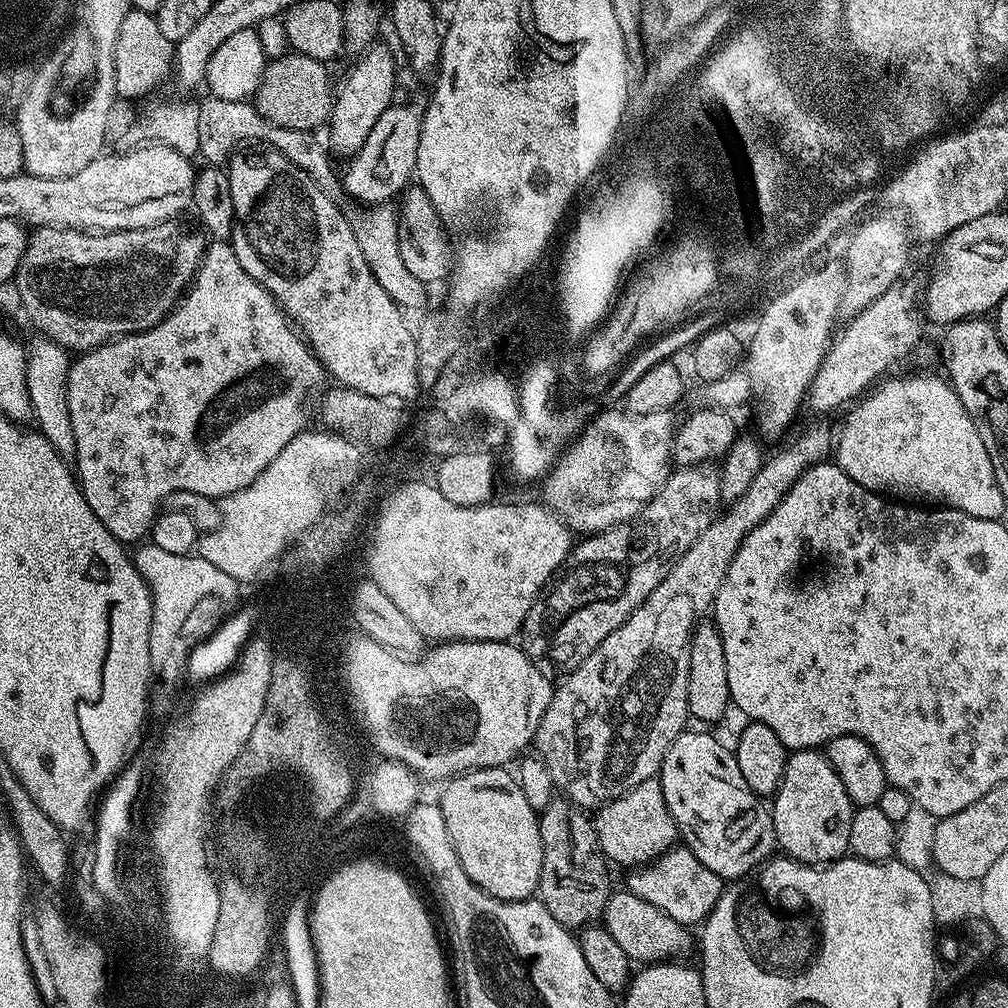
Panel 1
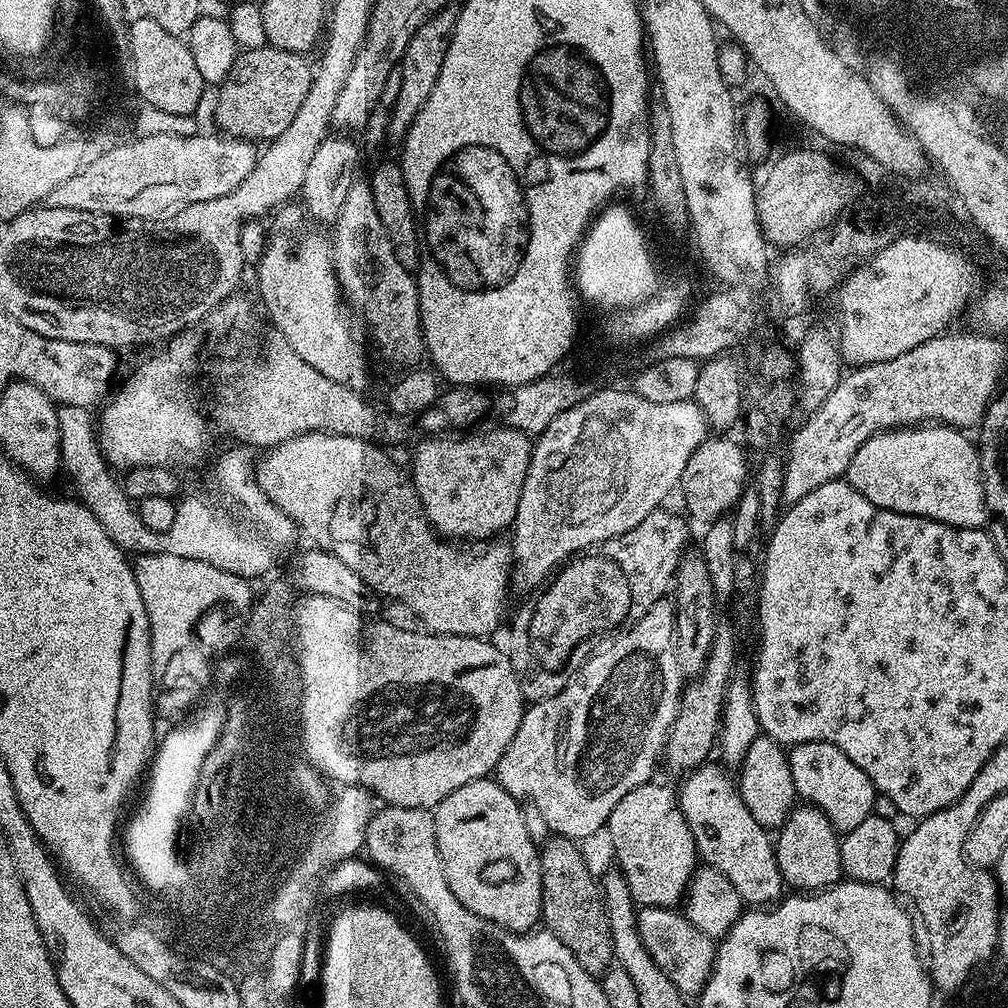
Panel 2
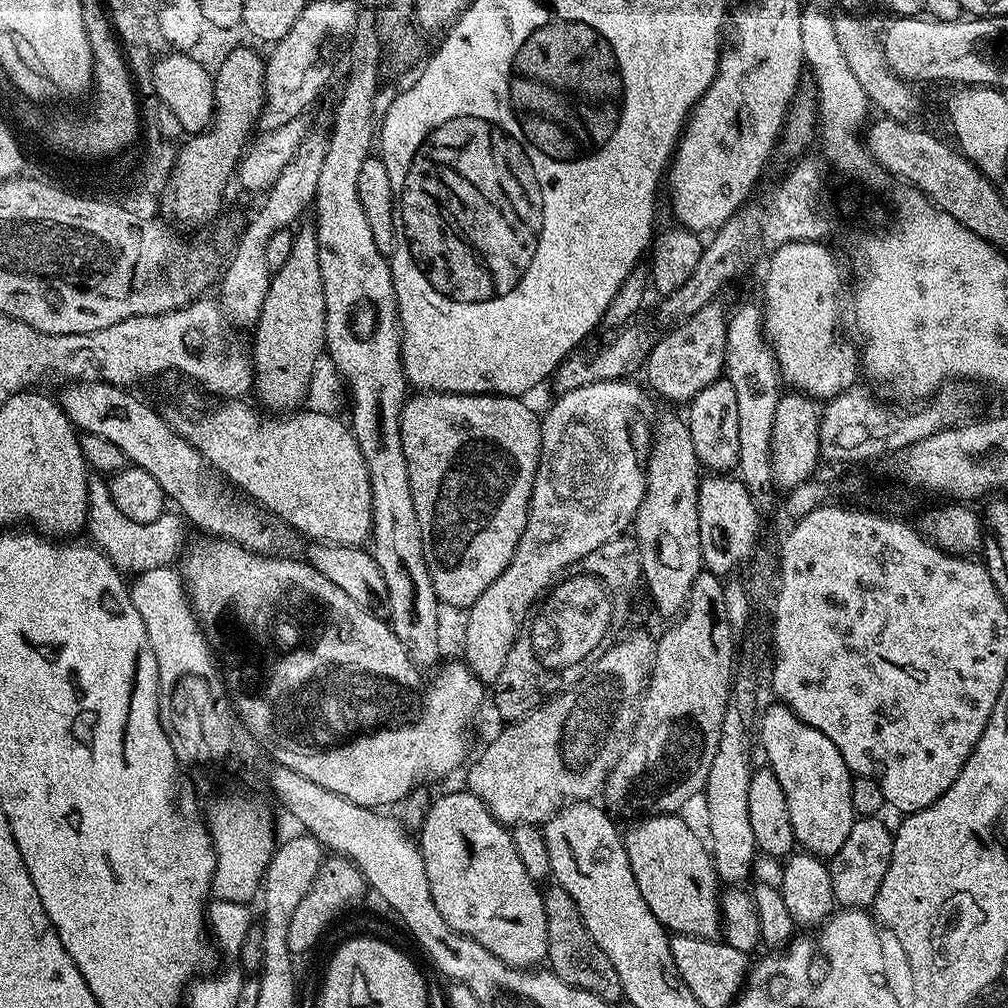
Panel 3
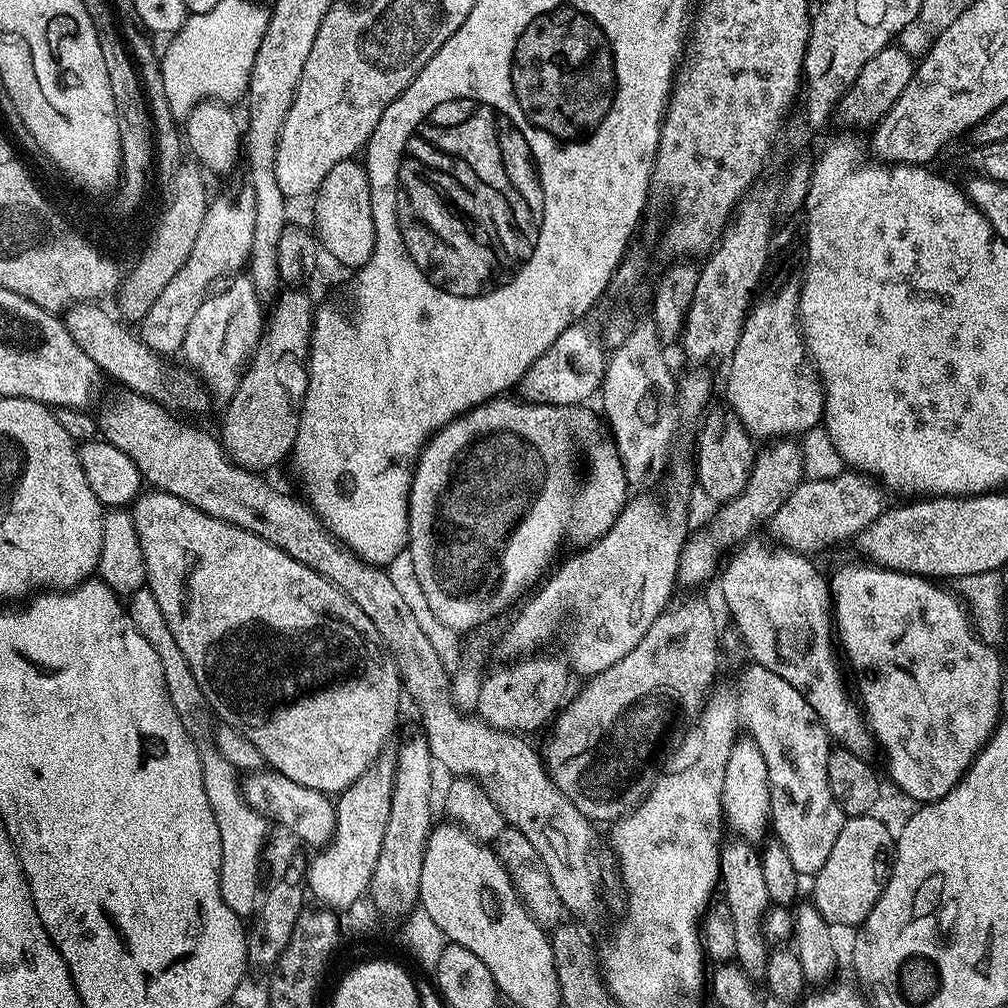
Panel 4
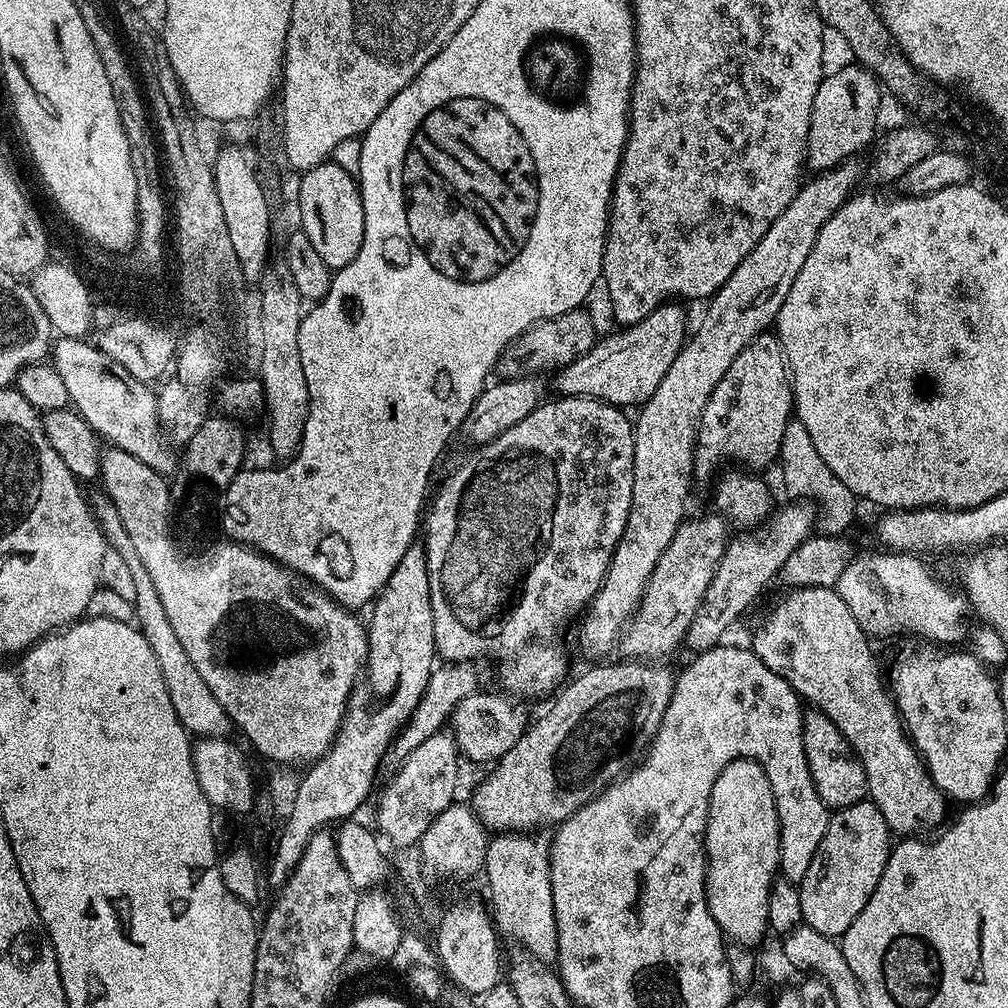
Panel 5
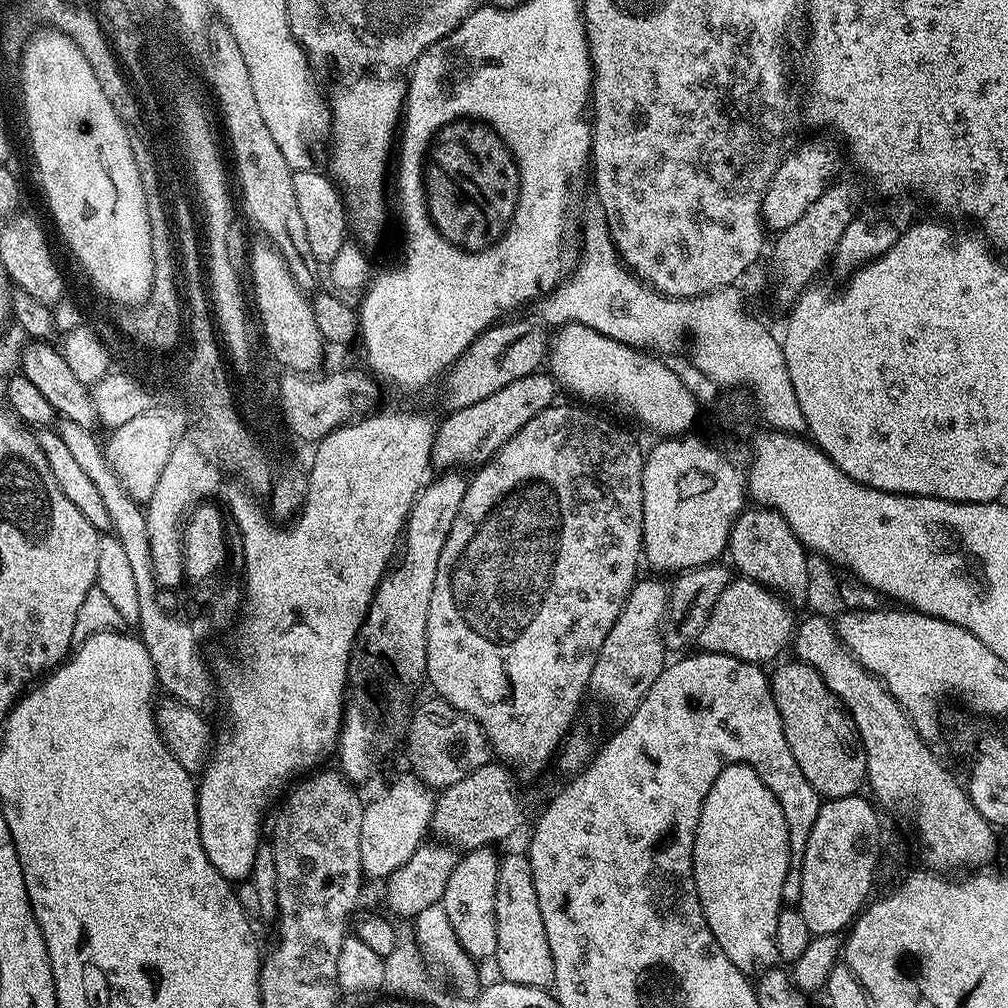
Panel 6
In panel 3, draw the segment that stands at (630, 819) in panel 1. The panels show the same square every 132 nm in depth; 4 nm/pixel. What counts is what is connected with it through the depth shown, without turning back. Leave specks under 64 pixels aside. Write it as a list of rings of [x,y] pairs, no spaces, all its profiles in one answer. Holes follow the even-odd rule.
[[[652,814],[633,824],[636,825],[629,832],[623,833],[624,849],[630,858],[630,870],[634,870],[634,882],[638,882],[638,890],[642,890],[646,906],[650,906],[650,914],[654,914],[654,918],[658,918],[660,925],[667,928],[669,933],[716,940],[721,935],[722,884],[716,875],[709,845],[700,841],[699,834],[680,817],[680,814]]]

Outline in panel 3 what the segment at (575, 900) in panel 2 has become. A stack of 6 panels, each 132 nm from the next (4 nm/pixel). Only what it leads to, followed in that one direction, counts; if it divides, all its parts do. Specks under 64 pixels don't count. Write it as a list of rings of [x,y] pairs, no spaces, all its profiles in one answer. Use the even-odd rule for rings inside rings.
[[[553,883],[551,887],[545,887],[542,892],[548,919],[547,963],[550,965],[550,971],[562,978],[562,982],[602,998],[609,1006],[616,1006],[616,1003],[621,1003],[624,991],[618,978],[618,970],[614,970],[614,962],[610,962],[610,958],[606,958],[606,954],[602,954],[602,950],[596,945],[594,938],[590,938],[574,898],[570,898],[570,894],[566,894],[566,890],[562,890],[560,884]]]

